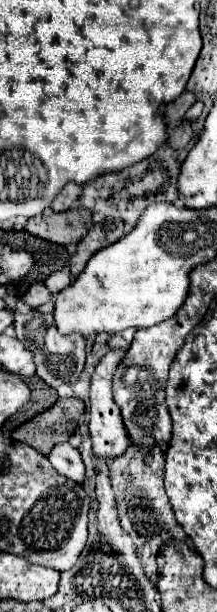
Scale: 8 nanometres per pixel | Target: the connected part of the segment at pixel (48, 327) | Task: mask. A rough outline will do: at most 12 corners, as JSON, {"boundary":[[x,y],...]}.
{"boundary":[[53,313],[41,327],[17,323],[37,375],[53,389],[75,383],[85,337],[63,337]]}

